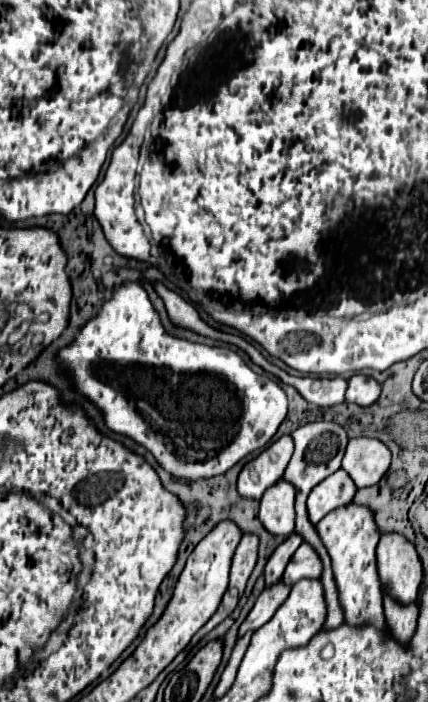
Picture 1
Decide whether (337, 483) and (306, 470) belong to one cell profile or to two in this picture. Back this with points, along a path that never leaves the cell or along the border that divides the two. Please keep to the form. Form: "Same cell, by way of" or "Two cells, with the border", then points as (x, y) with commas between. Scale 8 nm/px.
Two cells, with the border (315, 525), (308, 518), (308, 496), (314, 486), (320, 484), (322, 480), (337, 472), (341, 467)

